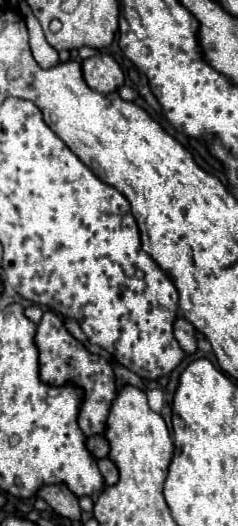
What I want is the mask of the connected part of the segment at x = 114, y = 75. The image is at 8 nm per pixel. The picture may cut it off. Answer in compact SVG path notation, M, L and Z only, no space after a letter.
M97 54L83 60L83 76L85 82L97 92L117 92L125 82L121 66L109 54Z

